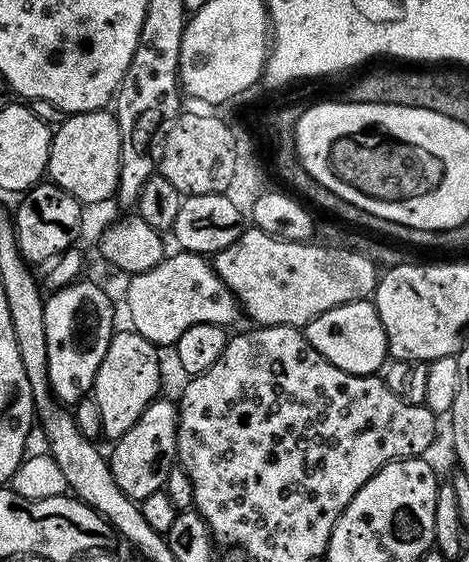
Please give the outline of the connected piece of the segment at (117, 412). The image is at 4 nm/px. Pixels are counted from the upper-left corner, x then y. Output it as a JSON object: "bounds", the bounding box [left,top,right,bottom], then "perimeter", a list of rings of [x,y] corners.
{"bounds":[92,329,162,441],"perimeter":[[[133,329],[115,330],[110,338],[108,353],[104,353],[104,361],[100,361],[100,369],[96,369],[96,381],[92,398],[100,408],[103,436],[116,441],[136,425],[136,421],[148,409],[148,405],[159,398],[158,386],[162,383],[162,363],[158,360],[159,348],[152,341],[140,337]]]}

